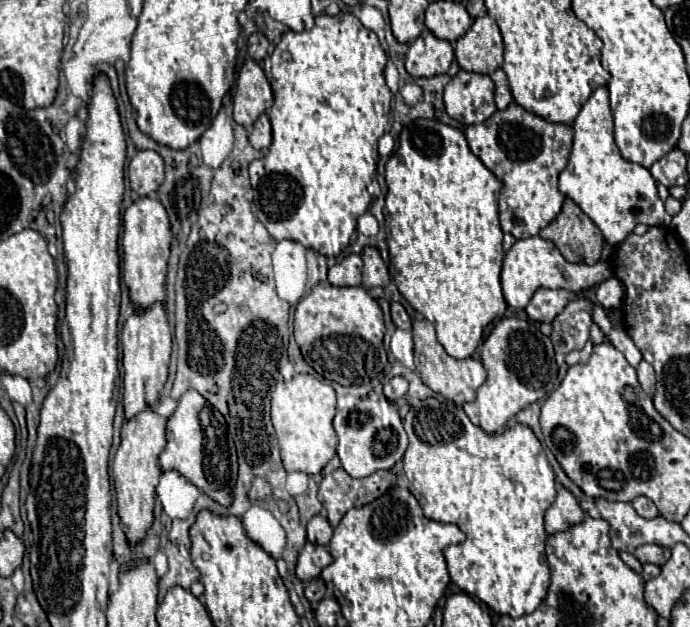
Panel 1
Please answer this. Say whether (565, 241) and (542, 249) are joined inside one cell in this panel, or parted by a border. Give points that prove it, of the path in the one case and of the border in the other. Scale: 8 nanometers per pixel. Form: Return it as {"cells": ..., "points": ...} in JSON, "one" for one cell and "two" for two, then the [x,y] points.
{"cells":"two","points":[[539,235],[541,238],[553,242],[567,262],[591,265],[600,262],[604,258]]}

